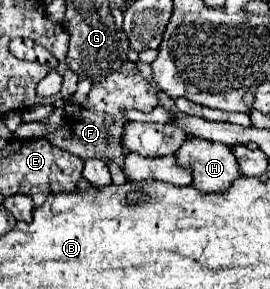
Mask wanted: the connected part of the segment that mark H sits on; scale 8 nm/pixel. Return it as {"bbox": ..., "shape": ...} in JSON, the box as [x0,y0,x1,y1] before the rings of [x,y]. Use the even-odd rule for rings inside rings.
{"bbox":[174,138,242,194],"shape":[[[192,138],[186,140],[174,156],[178,158],[178,164],[192,168],[192,186],[204,194],[222,194],[234,180],[242,178],[234,154],[220,142]]]}

